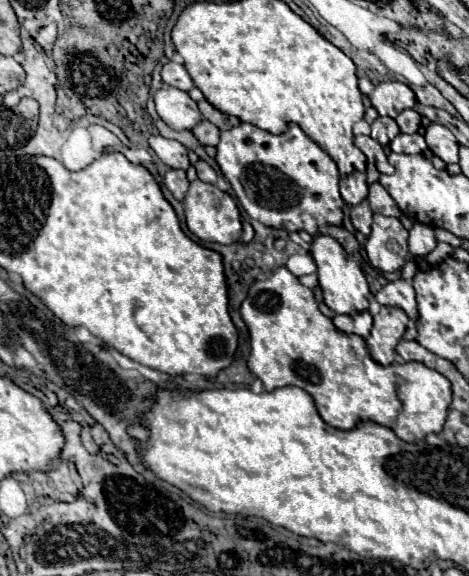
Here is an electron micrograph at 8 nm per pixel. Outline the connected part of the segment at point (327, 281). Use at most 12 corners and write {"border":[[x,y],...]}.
{"border":[[332,236],[310,254],[324,302],[336,314],[368,308],[360,266]]}

